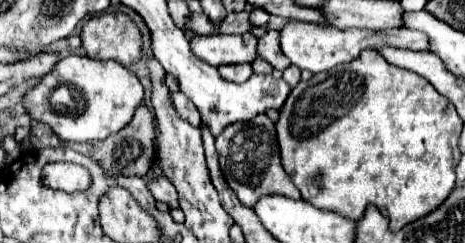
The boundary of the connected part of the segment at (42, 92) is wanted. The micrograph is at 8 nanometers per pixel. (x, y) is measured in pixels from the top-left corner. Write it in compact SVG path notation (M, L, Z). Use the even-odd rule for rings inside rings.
M69 54L61 58L49 74L45 74L33 88L25 92L23 108L25 114L29 114L33 120L49 124L51 130L55 130L55 134L65 142L93 142L93 140L105 140L109 134L115 134L123 126L127 126L135 108L141 102L143 102L143 86L129 68L117 64L115 60L93 60L89 56ZM61 84L71 84L81 92L85 108L79 114L69 116L55 112L51 108L49 96Z

